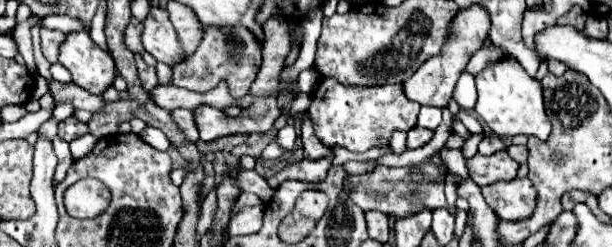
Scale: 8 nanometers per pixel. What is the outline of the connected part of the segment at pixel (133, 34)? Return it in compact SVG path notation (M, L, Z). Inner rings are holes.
M142 23L138 25L128 25L126 29L124 29L124 43L126 43L126 47L132 51L132 53L144 53L144 47L142 47L141 43L141 33L144 26Z

